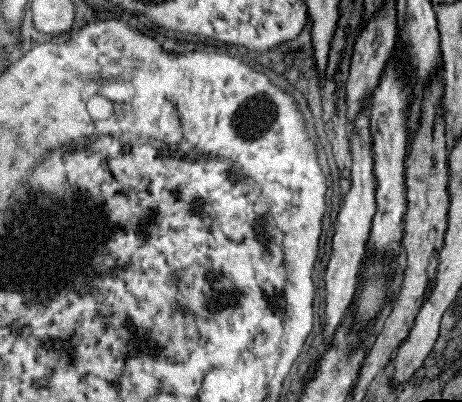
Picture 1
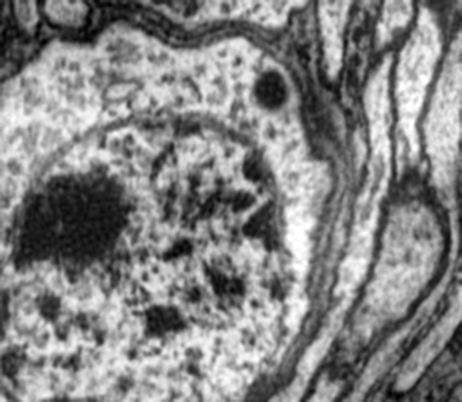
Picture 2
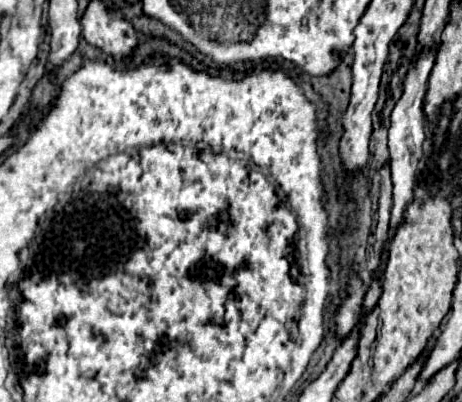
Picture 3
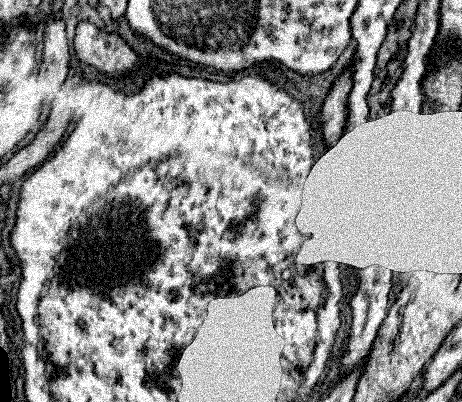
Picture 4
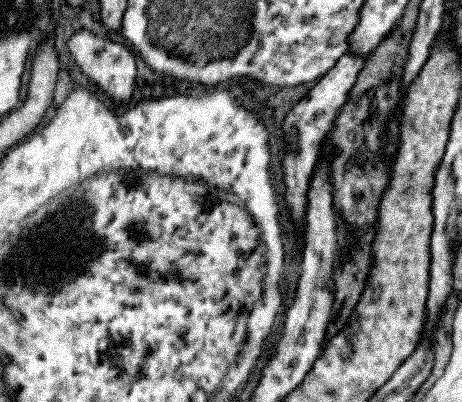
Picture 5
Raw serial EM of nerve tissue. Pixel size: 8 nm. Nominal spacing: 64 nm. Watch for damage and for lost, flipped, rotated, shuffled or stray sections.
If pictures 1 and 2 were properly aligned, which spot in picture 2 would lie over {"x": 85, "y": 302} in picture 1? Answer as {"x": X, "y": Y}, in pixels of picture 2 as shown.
{"x": 109, "y": 276}

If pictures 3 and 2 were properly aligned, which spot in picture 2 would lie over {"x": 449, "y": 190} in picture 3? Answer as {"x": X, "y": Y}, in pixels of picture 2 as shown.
{"x": 426, "y": 148}

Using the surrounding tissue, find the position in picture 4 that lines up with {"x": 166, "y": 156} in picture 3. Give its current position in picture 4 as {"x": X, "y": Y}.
{"x": 183, "y": 160}

